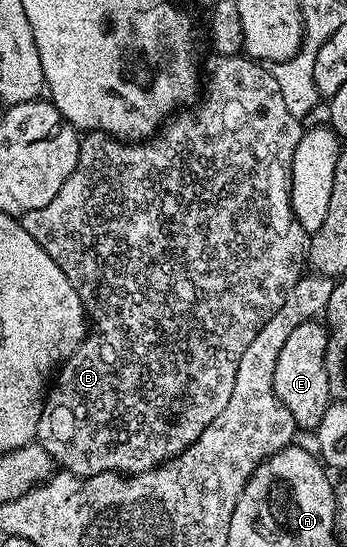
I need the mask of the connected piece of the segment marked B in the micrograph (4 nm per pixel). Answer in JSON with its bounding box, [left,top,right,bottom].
[19,55,310,477]

